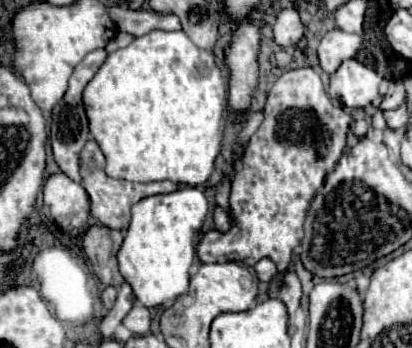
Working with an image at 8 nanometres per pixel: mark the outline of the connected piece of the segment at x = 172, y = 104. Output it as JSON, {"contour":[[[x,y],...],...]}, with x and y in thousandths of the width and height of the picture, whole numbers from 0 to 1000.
{"contour":[[[367,89],[328,106],[318,129],[265,152],[201,261],[216,376],[260,457],[255,497],[328,526],[405,514],[464,537],[493,532],[536,428],[546,296],[551,244],[536,198],[522,187],[517,152],[483,141],[444,89]]]}

